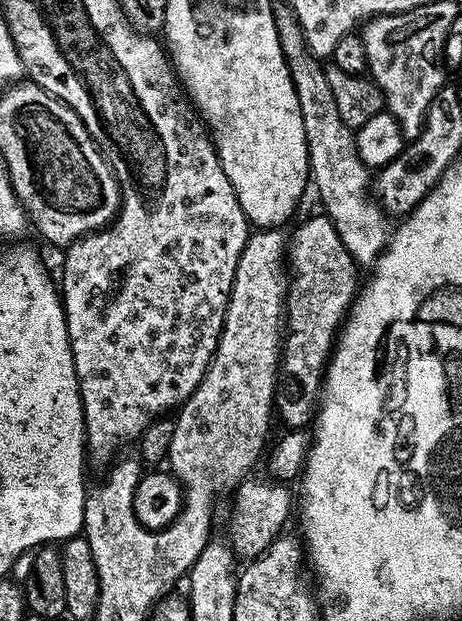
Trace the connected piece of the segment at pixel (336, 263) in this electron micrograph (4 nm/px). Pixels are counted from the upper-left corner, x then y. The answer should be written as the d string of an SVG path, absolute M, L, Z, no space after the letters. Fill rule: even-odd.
M318 212L303 219L294 228L293 235L288 235L287 270L291 275L285 295L288 333L284 335L279 359L283 385L275 394L275 410L279 418L281 414L286 427L305 428L314 417L325 368L339 331L359 293L359 267L351 252L347 252L329 215Z

